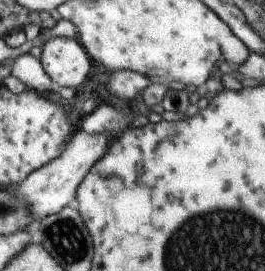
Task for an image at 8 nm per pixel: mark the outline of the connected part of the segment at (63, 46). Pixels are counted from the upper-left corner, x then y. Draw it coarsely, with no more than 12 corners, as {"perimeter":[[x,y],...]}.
{"perimeter":[[48,39],[39,62],[57,89],[79,91],[90,73],[75,39]]}

